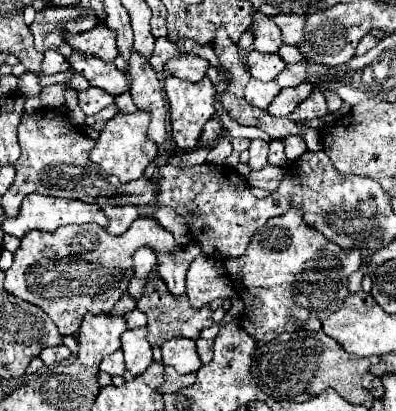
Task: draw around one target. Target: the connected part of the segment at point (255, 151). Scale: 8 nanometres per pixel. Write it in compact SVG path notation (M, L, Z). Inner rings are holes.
M253 140L249 146L249 168L251 170L261 170L263 166L267 166L267 154L269 154L269 144L265 144L263 140Z

